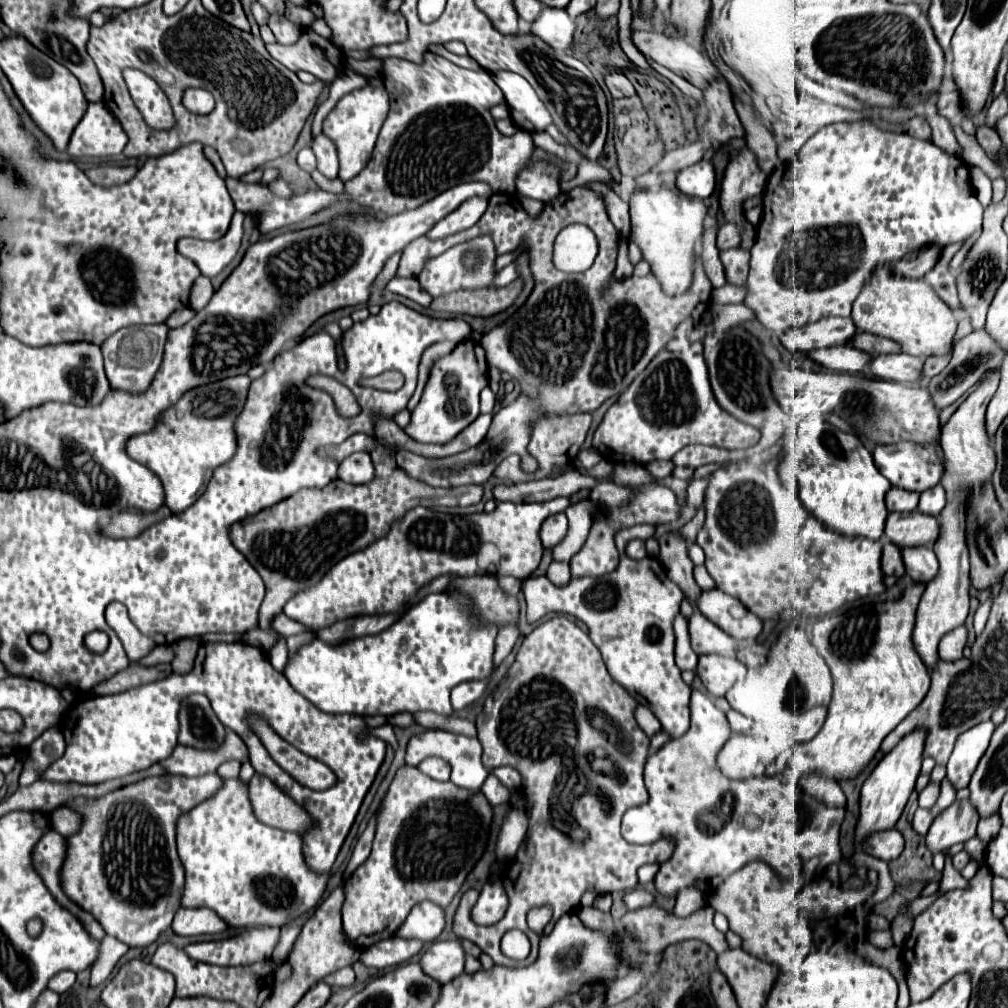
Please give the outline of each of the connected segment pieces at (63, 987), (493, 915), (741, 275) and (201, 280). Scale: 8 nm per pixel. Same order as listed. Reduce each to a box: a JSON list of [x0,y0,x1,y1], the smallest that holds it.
[[48,972,76,994],[470,880,508,926],[720,248,750,286],[190,276,214,312]]

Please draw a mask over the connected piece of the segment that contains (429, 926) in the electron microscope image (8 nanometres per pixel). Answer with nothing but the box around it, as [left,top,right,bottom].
[398,902,444,942]

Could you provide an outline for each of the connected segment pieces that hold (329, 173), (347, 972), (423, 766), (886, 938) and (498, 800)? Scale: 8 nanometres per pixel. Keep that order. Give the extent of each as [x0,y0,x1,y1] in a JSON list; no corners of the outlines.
[[312,134,338,180],[322,966,354,986],[418,756,450,780],[868,930,894,950],[480,774,510,806]]

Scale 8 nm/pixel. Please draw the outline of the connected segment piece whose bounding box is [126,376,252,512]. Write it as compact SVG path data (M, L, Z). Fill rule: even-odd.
M234 376L188 390L182 400L160 412L156 426L146 434L130 436L126 452L132 460L150 468L164 486L164 504L172 512L182 512L198 500L200 490L208 484L214 468L222 466L236 452L234 418L246 402L248 376Z

